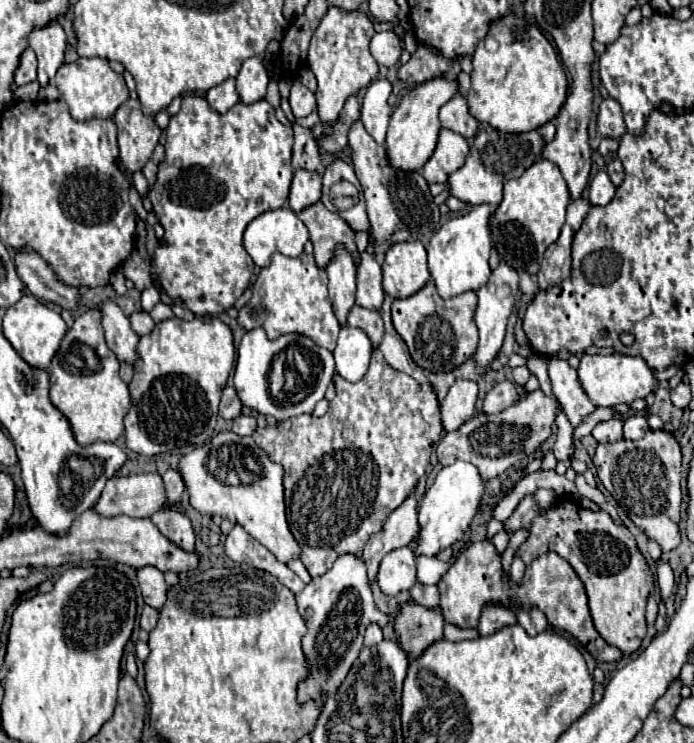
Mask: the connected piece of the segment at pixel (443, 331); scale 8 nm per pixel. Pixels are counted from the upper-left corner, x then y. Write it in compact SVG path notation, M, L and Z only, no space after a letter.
M427 282L417 294L405 300L393 300L391 306L393 326L405 340L415 364L431 372L449 372L463 364L475 352L477 344L477 326L473 320L475 306L477 306L475 292L463 292L449 300L443 300L437 294L435 284Z

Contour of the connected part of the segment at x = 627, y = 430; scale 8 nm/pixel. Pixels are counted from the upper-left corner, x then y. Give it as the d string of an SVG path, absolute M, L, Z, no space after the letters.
M641 414L629 416L629 418L623 422L623 438L625 438L625 440L639 440L647 430L649 430L647 418L641 416Z

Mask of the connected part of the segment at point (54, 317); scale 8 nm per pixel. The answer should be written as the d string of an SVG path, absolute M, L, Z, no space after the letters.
M25 294L17 304L13 304L3 316L3 336L11 342L11 346L19 352L19 356L35 368L49 368L51 358L59 350L63 336L67 334L69 326L61 318L59 312L49 308L47 304L39 302L35 296Z

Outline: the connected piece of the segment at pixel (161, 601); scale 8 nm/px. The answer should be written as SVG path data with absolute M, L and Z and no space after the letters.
M145 566L145 568L137 570L137 580L139 580L141 592L143 592L145 604L149 604L157 612L161 612L167 602L167 588L169 588L163 578L163 572L159 572L157 568Z

